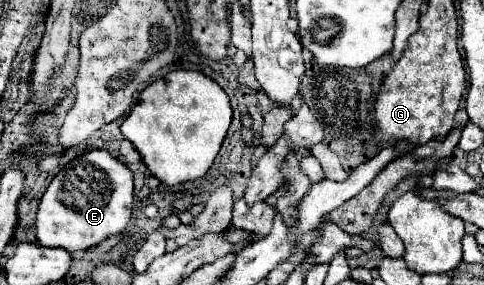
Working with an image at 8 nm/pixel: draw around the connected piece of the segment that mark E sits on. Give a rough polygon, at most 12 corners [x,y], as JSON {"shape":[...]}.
{"shape":[[87,152],[47,186],[41,246],[89,250],[131,220],[133,172]]}

